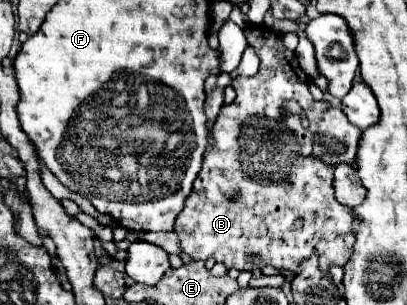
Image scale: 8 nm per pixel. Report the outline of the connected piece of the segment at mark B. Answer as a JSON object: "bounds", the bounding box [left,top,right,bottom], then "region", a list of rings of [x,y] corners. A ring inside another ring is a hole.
{"bounds":[174,27,356,273],"region":[[[252,27],[246,29],[248,43],[254,47],[256,55],[260,57],[260,71],[254,77],[236,77],[232,79],[232,87],[236,91],[236,99],[230,105],[222,105],[214,125],[212,137],[214,147],[212,151],[204,153],[202,169],[194,181],[190,197],[184,201],[184,209],[178,215],[178,225],[174,231],[180,237],[182,251],[188,253],[192,259],[206,261],[214,257],[218,263],[226,267],[234,267],[238,271],[252,271],[258,265],[246,263],[248,253],[256,253],[262,257],[262,267],[272,265],[278,269],[288,269],[296,273],[300,263],[306,261],[312,251],[316,249],[320,255],[320,271],[326,273],[332,265],[344,267],[350,259],[356,235],[354,235],[354,213],[340,205],[334,197],[334,165],[324,163],[320,157],[312,155],[316,127],[322,121],[326,109],[330,109],[328,101],[316,101],[308,91],[308,77],[300,69],[296,55],[282,45],[278,33],[270,31],[268,27]],[[296,99],[302,107],[302,115],[284,117],[284,105]],[[240,135],[246,135],[246,149],[242,149]],[[302,217],[304,227],[296,229],[294,221]]]}

